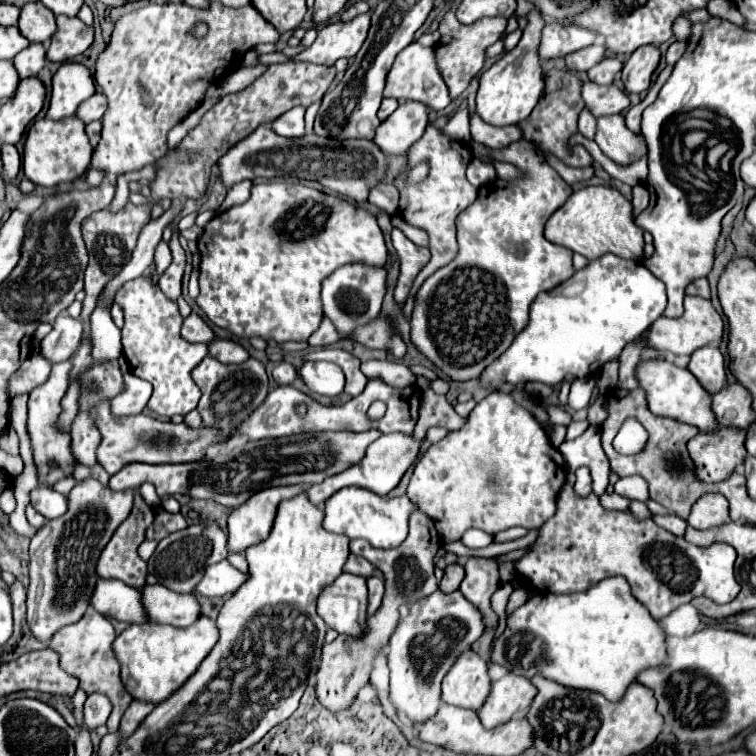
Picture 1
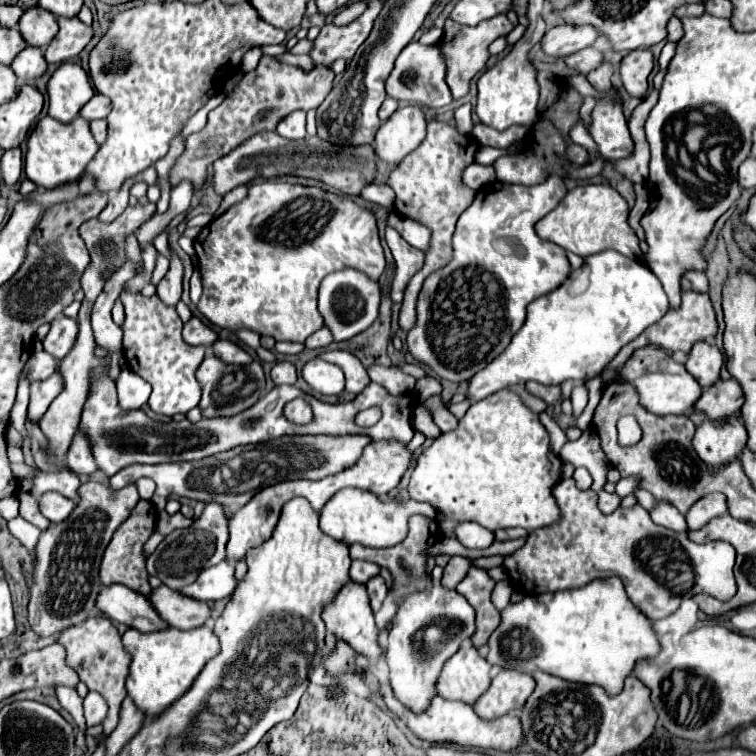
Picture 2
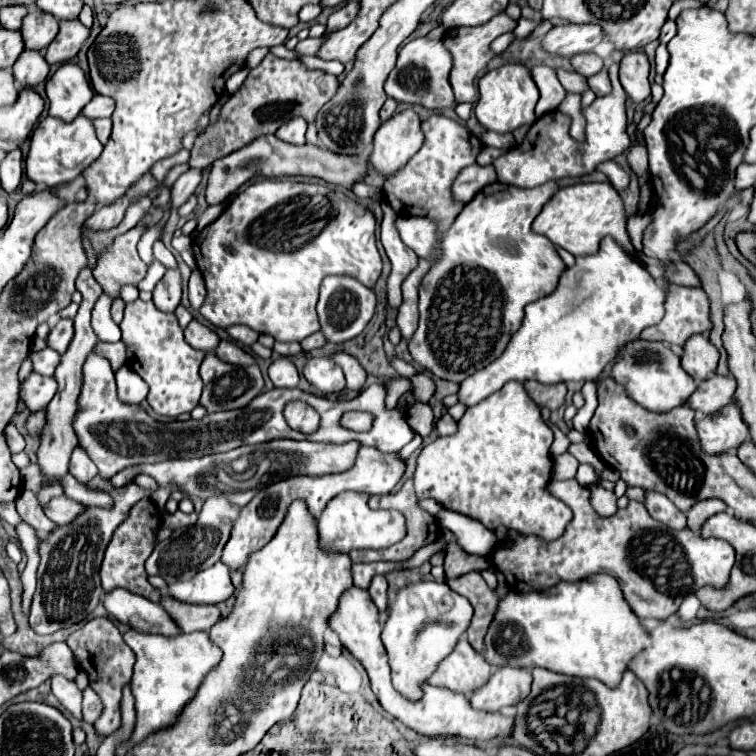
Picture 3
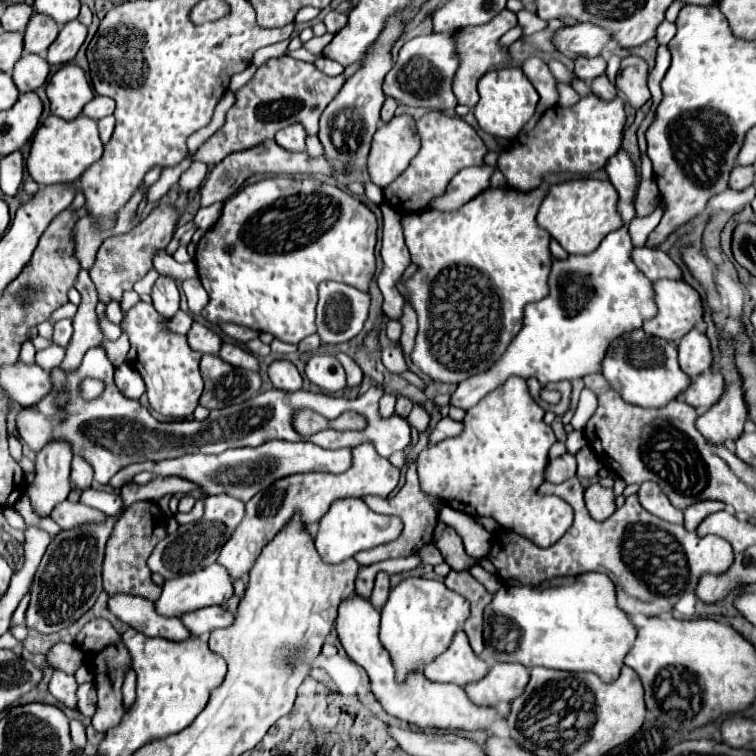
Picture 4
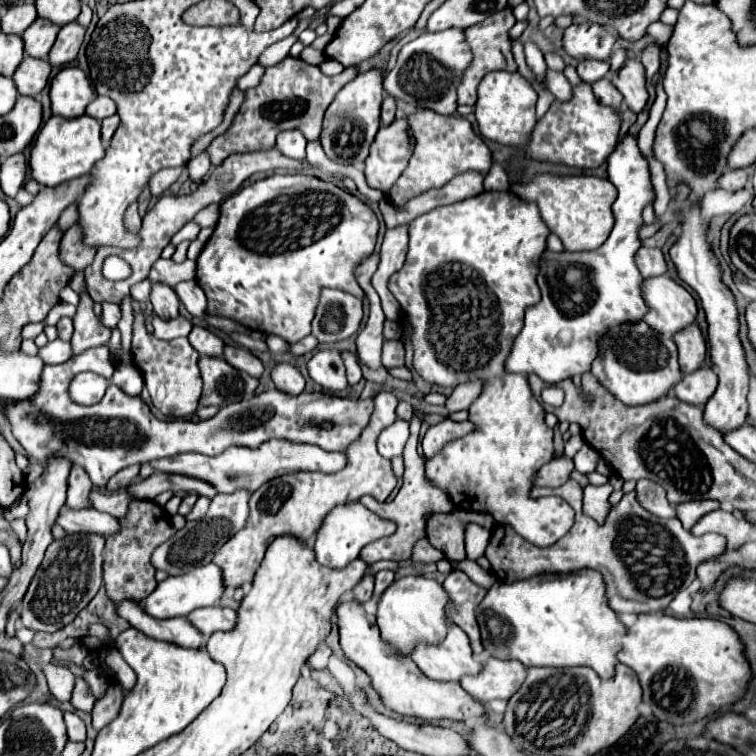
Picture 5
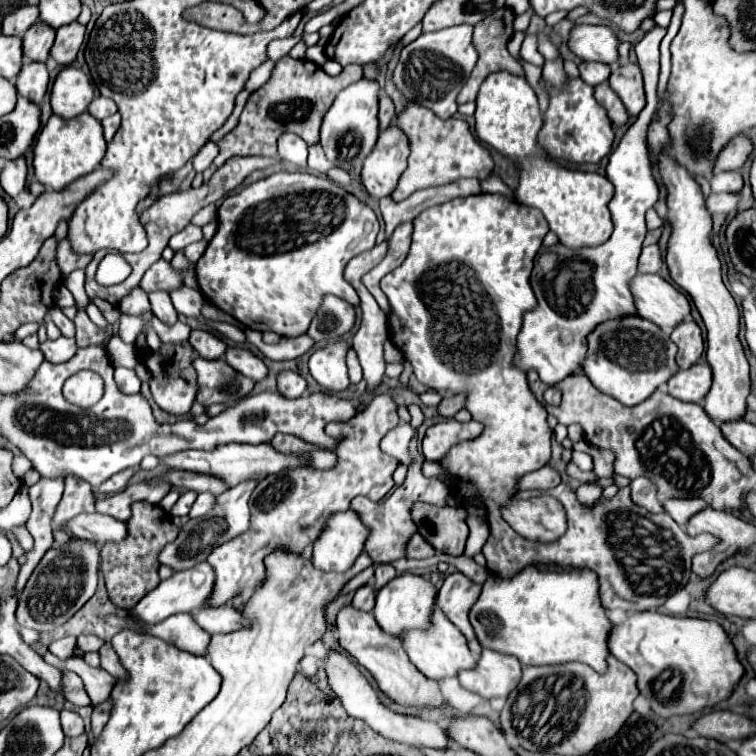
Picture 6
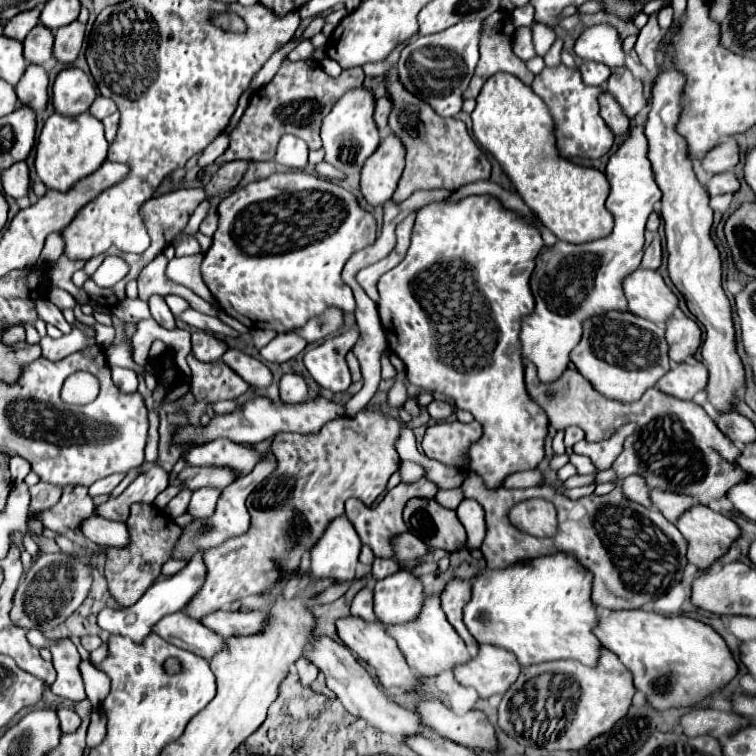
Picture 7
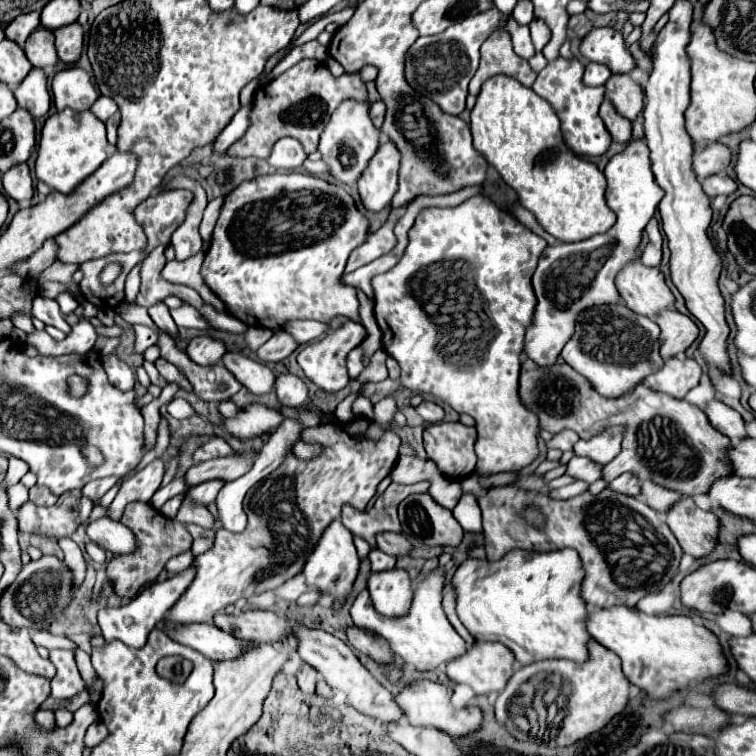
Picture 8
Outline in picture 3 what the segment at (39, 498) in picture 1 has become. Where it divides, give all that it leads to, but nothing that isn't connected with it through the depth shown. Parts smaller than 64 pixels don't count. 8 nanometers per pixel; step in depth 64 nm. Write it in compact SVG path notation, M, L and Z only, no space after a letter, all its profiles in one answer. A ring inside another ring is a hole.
M62 496L60 500L52 500L52 504L48 504L48 508L44 508L46 516L48 516L52 522L56 522L56 526L66 526L66 524L70 524L70 522L72 522L76 516L80 516L84 510L86 510L84 504L74 502L74 500L70 500L70 498L66 498L66 496Z

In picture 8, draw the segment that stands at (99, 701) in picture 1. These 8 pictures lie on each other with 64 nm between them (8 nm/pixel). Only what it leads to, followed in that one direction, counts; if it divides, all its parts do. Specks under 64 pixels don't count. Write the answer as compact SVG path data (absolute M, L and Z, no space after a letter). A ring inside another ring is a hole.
M50 650L50 662L56 666L56 676L52 678L52 698L66 700L76 696L84 682L80 678L80 672L74 662L72 650Z

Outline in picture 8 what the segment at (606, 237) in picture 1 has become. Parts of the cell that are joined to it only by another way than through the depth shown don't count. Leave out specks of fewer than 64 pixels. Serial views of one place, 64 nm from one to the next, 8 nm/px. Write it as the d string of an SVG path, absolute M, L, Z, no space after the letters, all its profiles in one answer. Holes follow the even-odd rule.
M508 76L486 80L470 114L470 130L474 148L516 190L520 204L536 216L538 224L560 242L586 240L616 222L604 198L604 174L566 146L556 110L532 88Z

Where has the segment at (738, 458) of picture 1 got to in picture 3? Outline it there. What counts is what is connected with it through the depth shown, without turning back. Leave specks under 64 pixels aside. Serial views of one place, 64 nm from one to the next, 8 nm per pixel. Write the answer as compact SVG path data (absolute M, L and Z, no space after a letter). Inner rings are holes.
M738 402L726 404L720 412L712 416L704 416L696 422L696 430L706 452L728 452L730 448L738 448L740 442L750 438L748 426L742 420L742 412Z

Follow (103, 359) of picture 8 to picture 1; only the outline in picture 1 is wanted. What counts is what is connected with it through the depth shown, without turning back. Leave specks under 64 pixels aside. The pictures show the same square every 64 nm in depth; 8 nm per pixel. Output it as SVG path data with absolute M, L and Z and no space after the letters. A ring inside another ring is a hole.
M132 372L124 374L124 392L114 396L112 400L112 412L116 416L128 416L128 414L140 414L144 406L148 404L152 394L152 384L146 380L140 380Z

